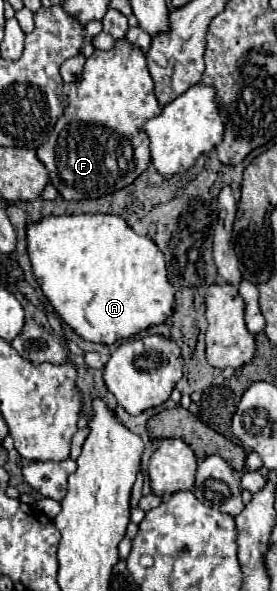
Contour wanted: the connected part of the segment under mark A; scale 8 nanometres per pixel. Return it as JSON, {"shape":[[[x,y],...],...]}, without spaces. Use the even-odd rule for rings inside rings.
{"shape":[[[45,215],[37,223],[27,225],[27,253],[43,295],[53,305],[59,319],[85,341],[111,345],[129,339],[151,325],[163,323],[175,309],[175,289],[167,279],[163,253],[149,237],[137,235],[117,215]]]}

